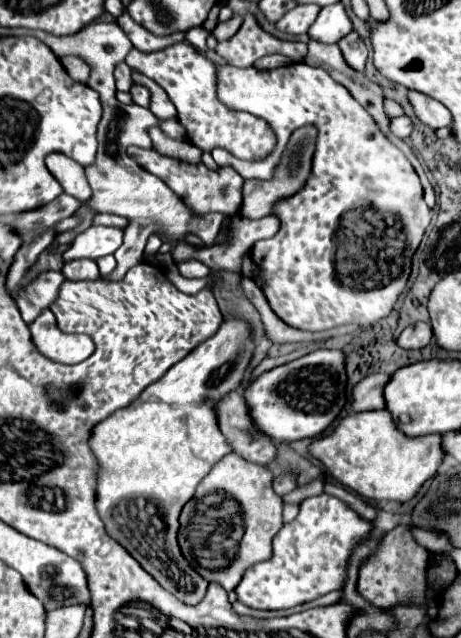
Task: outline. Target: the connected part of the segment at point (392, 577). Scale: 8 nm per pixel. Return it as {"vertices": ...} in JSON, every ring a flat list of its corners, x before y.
{"vertices":[[395,527,383,535,379,547,369,555,359,567,357,593,375,607,393,607,393,605,421,605,425,601,425,569,429,565,429,551,419,547,409,533,409,527]]}

